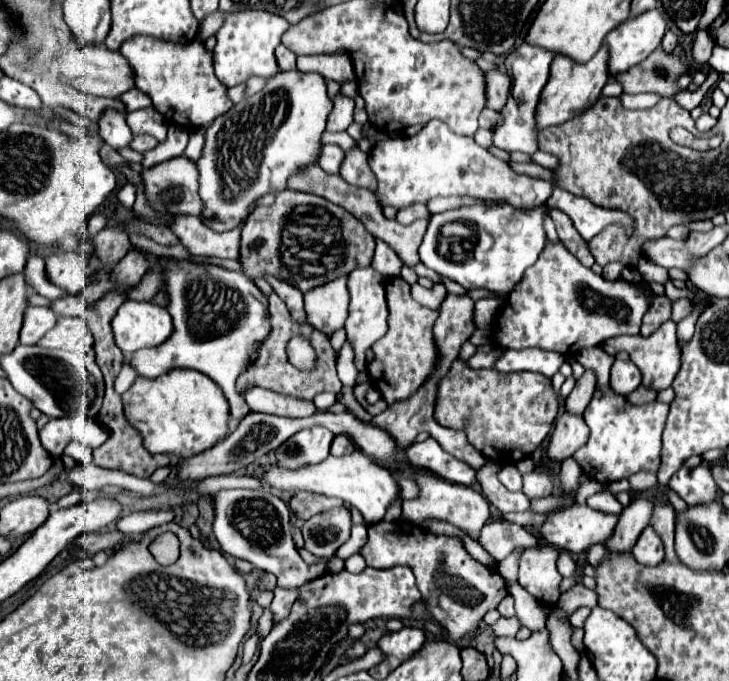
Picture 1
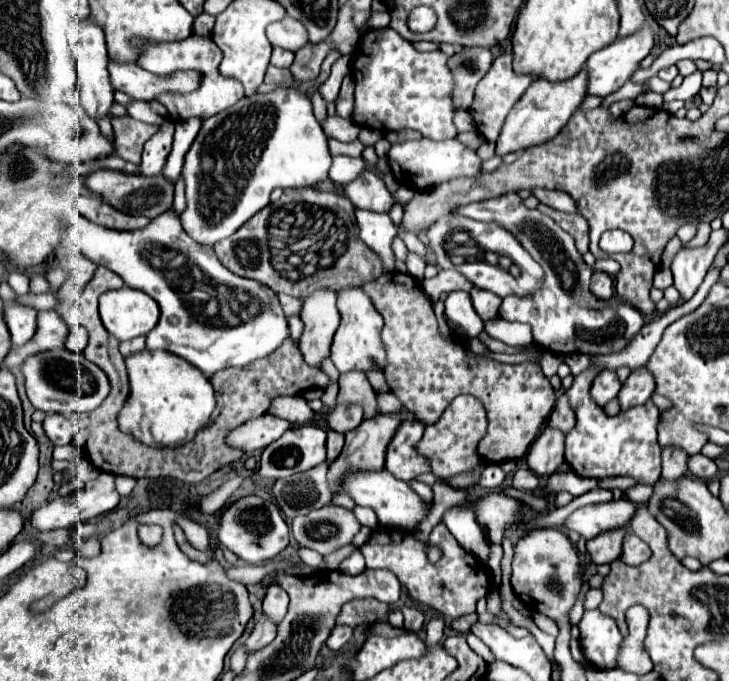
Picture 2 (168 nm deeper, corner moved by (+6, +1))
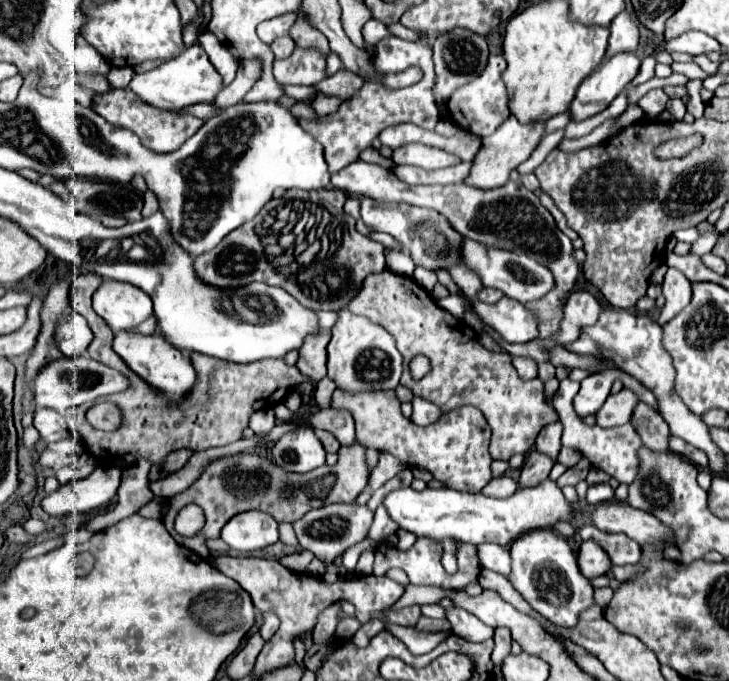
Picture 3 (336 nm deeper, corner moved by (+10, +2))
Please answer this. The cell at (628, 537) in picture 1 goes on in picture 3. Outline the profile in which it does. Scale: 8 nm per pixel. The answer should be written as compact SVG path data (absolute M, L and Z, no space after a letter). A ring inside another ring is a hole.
M583 542L581 550L579 550L579 570L585 578L593 580L597 576L607 574L611 568L611 560L607 556L607 552L595 544L595 542Z

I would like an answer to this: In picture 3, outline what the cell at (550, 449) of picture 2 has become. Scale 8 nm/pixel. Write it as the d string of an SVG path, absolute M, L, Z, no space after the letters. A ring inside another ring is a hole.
M531 450L529 456L525 458L525 464L521 468L519 476L519 488L529 488L529 486L539 486L547 476L549 470L553 468L553 460L539 454L537 450Z

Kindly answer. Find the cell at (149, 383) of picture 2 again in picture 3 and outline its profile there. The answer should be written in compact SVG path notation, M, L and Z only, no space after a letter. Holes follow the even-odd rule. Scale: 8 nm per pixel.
M121 330L115 334L113 340L113 350L125 360L125 364L137 372L147 384L151 384L153 388L161 390L169 400L177 400L183 394L187 394L193 388L195 382L195 368L191 364L191 360L181 354L181 350L173 350L173 346L169 346L165 342L165 338L161 338L161 334L139 334L133 330Z

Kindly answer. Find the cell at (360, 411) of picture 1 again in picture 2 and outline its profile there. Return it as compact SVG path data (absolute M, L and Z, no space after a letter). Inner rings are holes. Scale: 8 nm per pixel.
M331 383L321 397L321 401L325 403L325 409L333 409L337 405L337 395L339 395L339 383Z

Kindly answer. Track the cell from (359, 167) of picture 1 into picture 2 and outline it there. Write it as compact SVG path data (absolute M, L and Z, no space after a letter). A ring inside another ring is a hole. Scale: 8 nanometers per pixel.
M363 171L357 179L353 179L353 183L347 183L343 189L353 205L361 209L387 213L393 205L393 197L387 191L383 179L377 177L373 171Z

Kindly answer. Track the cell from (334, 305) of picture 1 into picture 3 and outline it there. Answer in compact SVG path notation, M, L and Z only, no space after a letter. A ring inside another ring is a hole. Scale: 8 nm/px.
M321 332L321 334L313 334L307 336L305 344L299 350L299 362L297 368L301 370L301 374L305 374L311 382L319 382L321 378L325 378L327 368L327 344L331 340L329 332Z

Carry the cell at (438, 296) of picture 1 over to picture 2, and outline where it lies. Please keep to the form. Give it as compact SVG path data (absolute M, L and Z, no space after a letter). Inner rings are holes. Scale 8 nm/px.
M439 271L433 279L423 279L421 289L431 301L439 301L441 293L451 293L451 291L471 291L471 283L465 281L465 277L457 271Z

